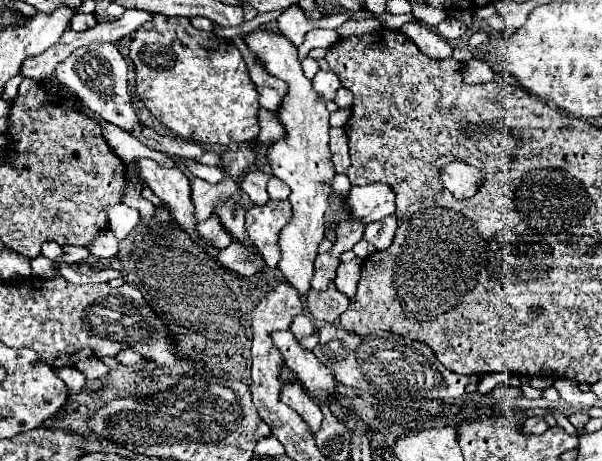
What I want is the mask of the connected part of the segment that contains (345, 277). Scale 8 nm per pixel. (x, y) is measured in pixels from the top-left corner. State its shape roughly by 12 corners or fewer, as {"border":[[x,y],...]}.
{"border":[[362,261],[342,263],[336,289],[354,297]]}

